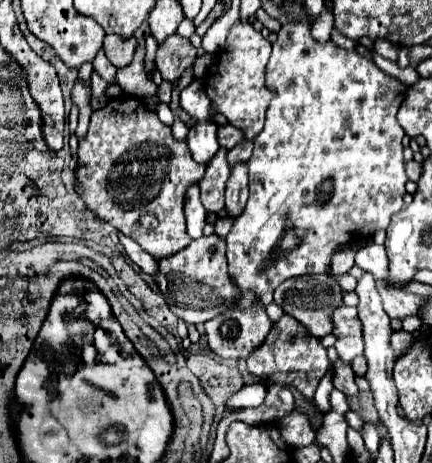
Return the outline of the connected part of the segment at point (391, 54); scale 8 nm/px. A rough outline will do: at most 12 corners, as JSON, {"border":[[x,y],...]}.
{"border":[[376,41],[374,49],[384,59],[396,61],[398,47],[390,41]]}

